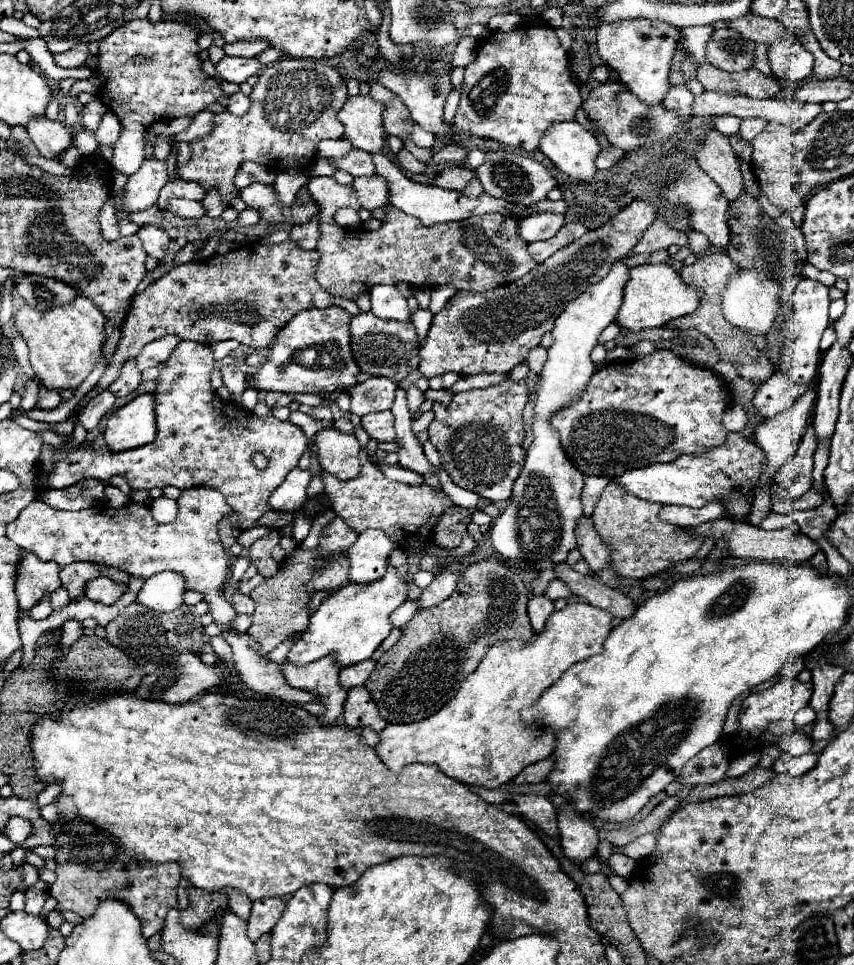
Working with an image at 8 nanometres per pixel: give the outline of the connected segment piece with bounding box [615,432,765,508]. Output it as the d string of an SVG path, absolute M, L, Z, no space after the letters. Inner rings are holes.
M731 432L723 446L713 448L713 452L697 454L697 456L679 456L669 464L653 464L637 470L629 470L615 478L621 488L629 494L659 502L659 504L679 504L701 508L711 500L721 500L723 494L731 488L755 488L759 482L759 474L765 464L765 454L757 444L751 444L747 438Z

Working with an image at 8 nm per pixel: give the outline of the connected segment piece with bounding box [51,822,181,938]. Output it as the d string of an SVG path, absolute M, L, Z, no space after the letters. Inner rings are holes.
M67 824L57 832L57 882L51 886L51 896L57 900L57 910L71 910L81 918L93 916L101 900L123 900L141 920L143 936L149 938L163 928L165 914L177 908L177 886L181 868L175 864L153 864L135 860L125 854L123 844L95 824Z

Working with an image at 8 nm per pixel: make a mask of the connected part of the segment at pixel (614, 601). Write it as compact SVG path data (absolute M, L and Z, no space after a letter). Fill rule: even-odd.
M569 564L555 566L555 572L557 578L561 578L571 588L573 594L577 594L581 600L587 600L591 606L607 610L615 618L631 618L637 610L635 602L629 596L597 582L593 576L581 576Z

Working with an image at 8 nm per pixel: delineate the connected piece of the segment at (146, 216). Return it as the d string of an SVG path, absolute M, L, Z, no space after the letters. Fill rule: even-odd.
M151 206L149 210L143 210L143 212L137 212L133 216L129 216L129 220L137 226L143 226L143 224L157 224L159 220L163 218L163 212L157 208L157 206Z

